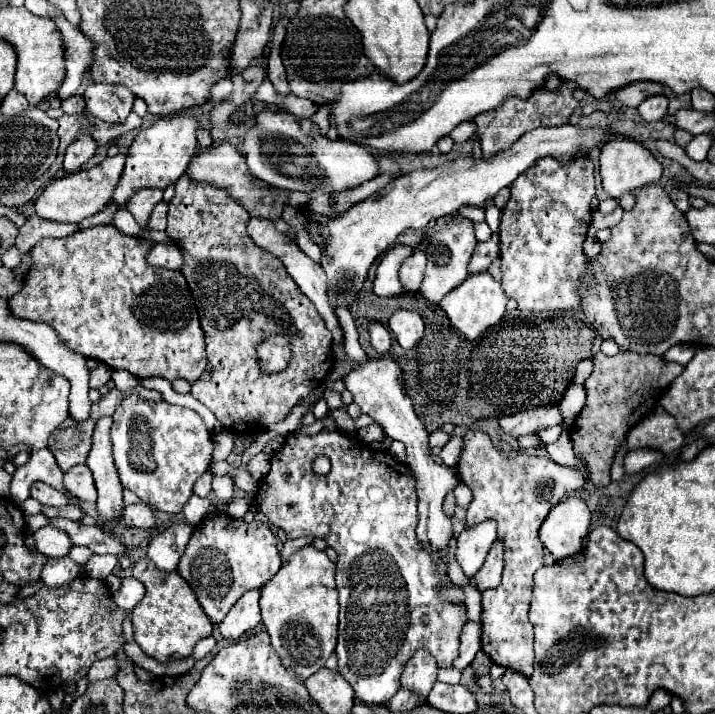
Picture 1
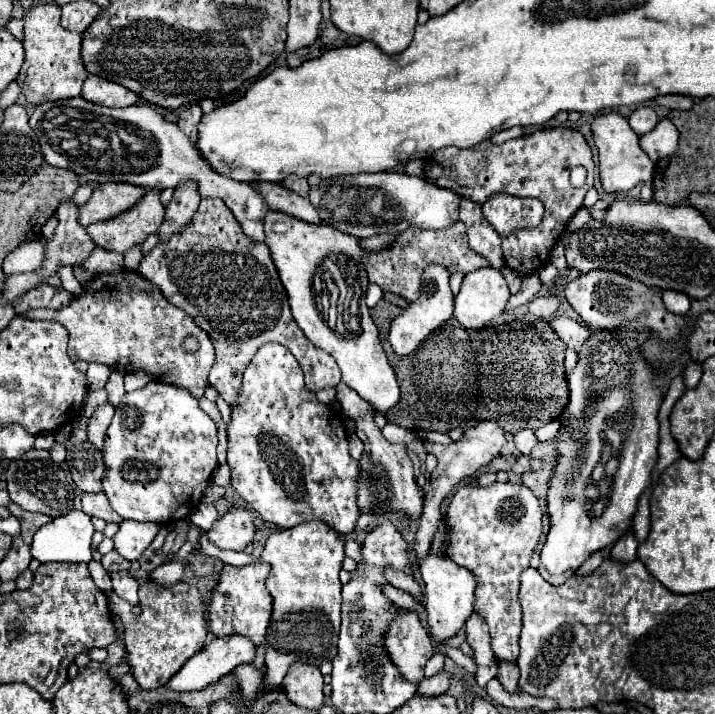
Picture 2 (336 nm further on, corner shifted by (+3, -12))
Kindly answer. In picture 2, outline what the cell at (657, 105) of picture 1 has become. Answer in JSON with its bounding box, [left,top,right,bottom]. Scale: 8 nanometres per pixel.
[628,106,658,136]

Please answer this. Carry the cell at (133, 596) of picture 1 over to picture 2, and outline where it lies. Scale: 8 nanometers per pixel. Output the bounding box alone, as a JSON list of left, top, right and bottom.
[112,572,138,606]

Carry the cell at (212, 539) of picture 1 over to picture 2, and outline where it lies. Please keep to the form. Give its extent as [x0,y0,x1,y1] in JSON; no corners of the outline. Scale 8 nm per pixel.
[208,562,272,646]

